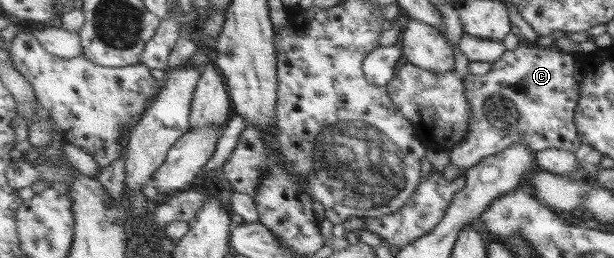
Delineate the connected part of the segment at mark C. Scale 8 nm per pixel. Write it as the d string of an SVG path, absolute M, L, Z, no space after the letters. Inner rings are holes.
M521 39L520 45L515 50L506 50L504 55L493 63L492 69L486 75L470 74L465 77L466 97L471 105L471 130L462 142L450 153L450 165L462 169L464 173L472 169L491 156L498 156L504 150L522 144L530 146L534 152L546 149L564 149L576 152L582 144L581 137L575 122L575 112L581 97L581 82L575 75L576 56L568 53L562 54L555 44L540 46L533 45Z

